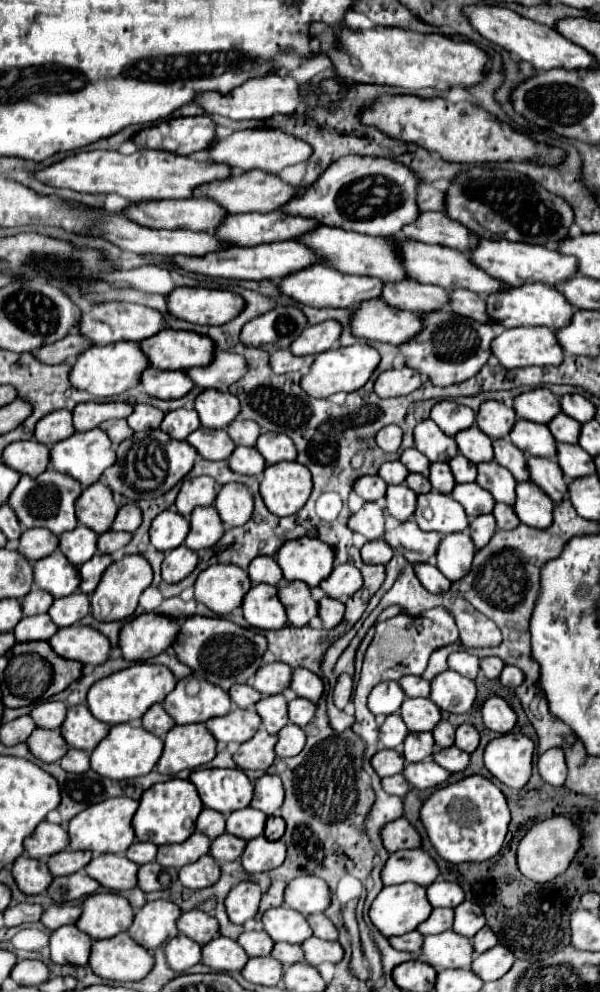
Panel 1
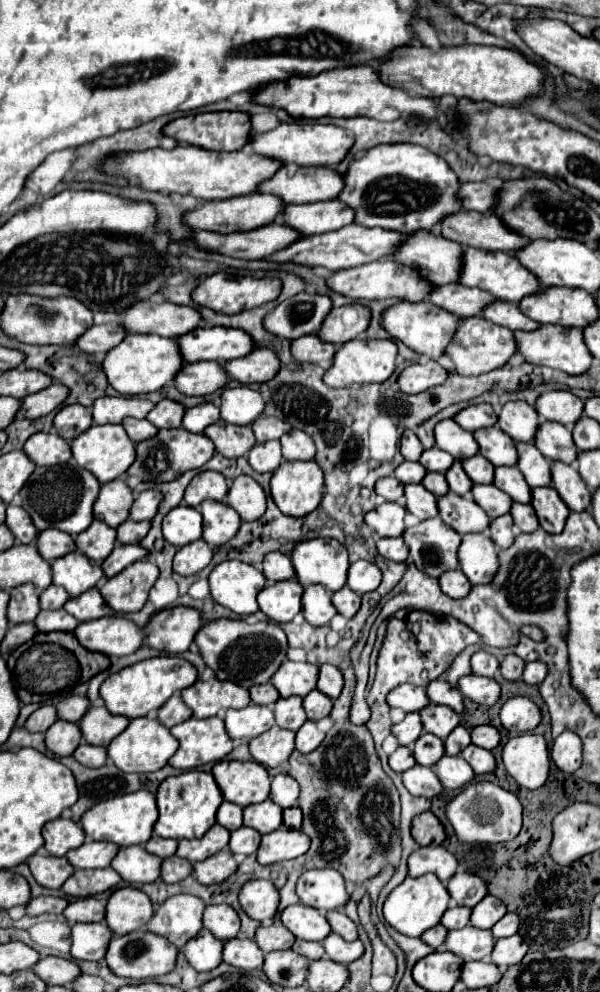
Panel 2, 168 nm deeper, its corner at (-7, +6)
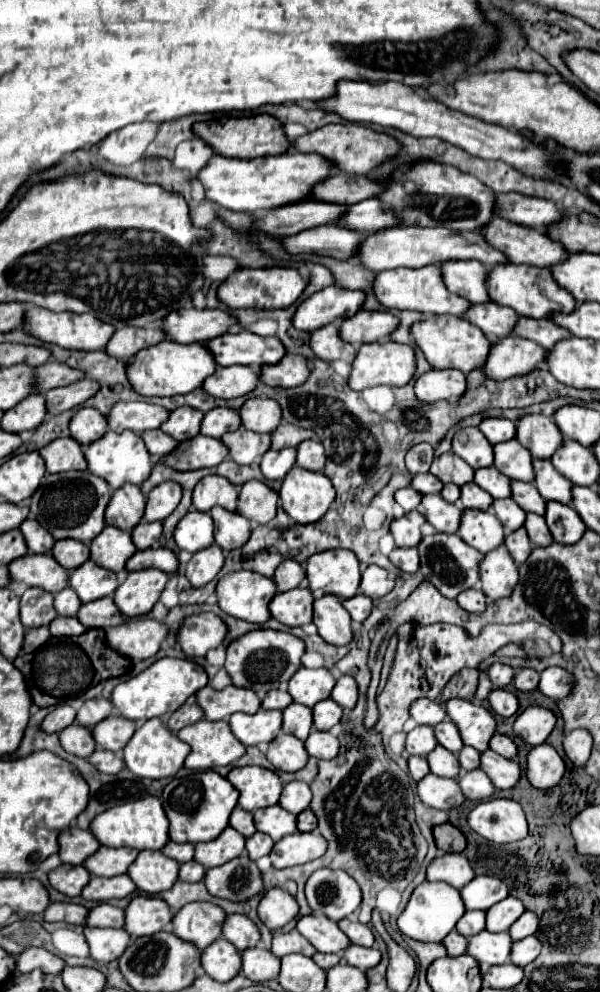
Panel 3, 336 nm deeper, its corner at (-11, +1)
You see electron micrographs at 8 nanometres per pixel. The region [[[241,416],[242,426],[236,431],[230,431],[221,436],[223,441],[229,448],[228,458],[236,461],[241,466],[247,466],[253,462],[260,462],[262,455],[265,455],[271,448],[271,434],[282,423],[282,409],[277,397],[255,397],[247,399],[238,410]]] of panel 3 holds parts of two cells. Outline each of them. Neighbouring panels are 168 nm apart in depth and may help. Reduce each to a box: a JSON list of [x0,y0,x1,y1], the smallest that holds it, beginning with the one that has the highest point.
[[238,397,282,434],[221,426,271,466]]

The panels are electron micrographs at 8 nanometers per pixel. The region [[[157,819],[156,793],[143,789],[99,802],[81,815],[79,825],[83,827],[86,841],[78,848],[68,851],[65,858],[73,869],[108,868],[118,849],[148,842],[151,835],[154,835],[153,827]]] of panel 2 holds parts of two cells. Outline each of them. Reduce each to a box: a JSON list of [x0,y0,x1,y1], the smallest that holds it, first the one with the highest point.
[[79,789,157,848],[65,840,119,869]]

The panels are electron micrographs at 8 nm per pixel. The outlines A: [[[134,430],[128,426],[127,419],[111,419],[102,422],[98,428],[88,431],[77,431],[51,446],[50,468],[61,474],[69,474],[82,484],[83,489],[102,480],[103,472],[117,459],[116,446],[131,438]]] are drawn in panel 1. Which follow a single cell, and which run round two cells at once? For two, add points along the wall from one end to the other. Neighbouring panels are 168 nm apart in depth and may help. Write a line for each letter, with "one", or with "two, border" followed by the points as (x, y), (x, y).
A: two, border (98, 427), (108, 436), (115, 446)

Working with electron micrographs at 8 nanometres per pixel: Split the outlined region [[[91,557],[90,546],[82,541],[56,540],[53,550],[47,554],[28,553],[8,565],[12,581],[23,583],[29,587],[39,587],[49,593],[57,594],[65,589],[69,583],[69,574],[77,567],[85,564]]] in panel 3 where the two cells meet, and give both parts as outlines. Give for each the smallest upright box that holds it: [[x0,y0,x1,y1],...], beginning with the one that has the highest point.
[[50,540,90,572],[8,552,69,594]]

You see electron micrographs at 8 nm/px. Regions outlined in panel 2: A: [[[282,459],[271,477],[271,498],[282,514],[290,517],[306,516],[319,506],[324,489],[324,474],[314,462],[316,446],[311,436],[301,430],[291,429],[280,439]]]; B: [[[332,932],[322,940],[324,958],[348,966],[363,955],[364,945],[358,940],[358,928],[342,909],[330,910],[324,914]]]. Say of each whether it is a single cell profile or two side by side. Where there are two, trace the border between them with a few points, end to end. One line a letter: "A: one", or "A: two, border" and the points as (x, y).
A: two, border (283, 460), (298, 460), (313, 460)
B: two, border (332, 931), (348, 941), (352, 939), (357, 940)

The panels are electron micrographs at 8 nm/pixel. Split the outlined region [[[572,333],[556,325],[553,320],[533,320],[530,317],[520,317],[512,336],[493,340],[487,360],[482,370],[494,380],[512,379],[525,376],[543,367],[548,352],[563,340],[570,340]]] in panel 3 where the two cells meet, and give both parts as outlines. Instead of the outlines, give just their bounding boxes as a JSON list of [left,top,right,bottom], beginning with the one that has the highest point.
[[514,317,572,352],[482,336,547,380]]

